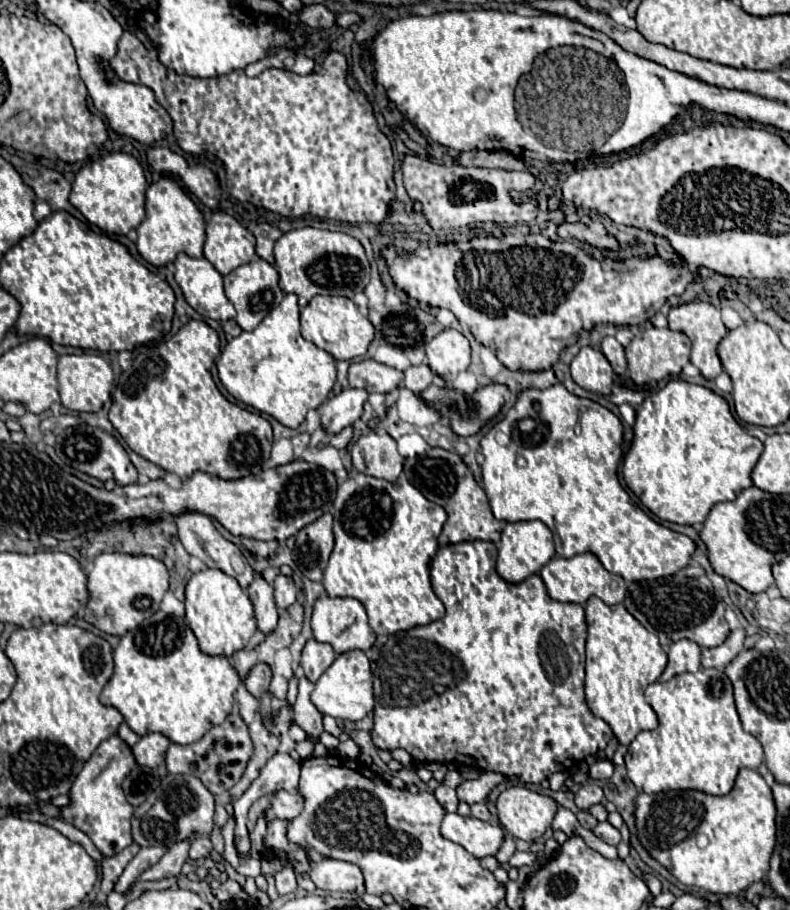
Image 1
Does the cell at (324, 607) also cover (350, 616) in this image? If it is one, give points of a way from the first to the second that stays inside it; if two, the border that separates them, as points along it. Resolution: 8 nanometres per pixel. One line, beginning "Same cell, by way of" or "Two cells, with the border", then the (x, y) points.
Same cell, by way of (334, 609), (335, 621)

